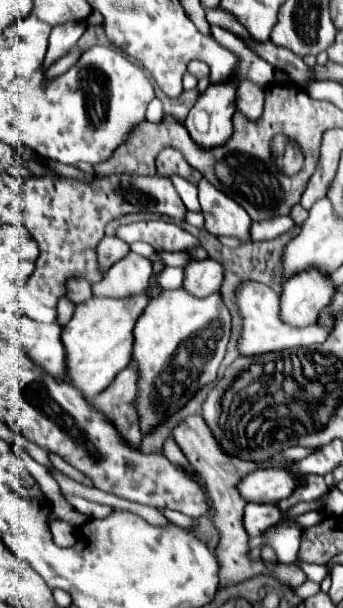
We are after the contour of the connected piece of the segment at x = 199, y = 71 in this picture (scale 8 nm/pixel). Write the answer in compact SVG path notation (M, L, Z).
M193 60L188 64L187 70L197 77L197 79L203 79L203 77L207 77L209 74L210 70L208 65L199 60Z

